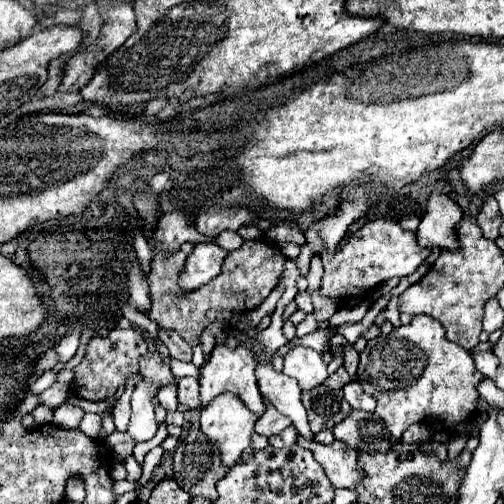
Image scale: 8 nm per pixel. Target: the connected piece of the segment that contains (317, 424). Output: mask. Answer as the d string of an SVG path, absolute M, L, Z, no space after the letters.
M325 384L313 388L311 392L303 392L301 402L307 408L313 434L317 434L321 428L333 428L351 410L351 406L343 398L343 390L331 390Z

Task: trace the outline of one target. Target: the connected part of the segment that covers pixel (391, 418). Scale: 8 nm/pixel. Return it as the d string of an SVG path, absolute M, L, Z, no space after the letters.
M417 314L413 316L411 324L399 326L389 334L379 334L375 340L367 342L365 350L359 352L357 382L377 400L375 414L383 418L385 426L395 438L401 438L401 434L415 422L439 420L443 425L452 427L453 422L469 420L469 416L477 412L477 384L481 378L483 374L475 368L471 352L455 342L449 342L445 338L445 328L427 314Z

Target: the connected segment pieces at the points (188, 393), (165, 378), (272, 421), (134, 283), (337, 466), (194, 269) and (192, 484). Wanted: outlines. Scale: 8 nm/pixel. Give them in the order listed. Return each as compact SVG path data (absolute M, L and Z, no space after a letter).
M181 378L177 386L179 386L179 402L181 404L185 404L189 408L201 408L197 378Z
M147 352L147 354L143 354L143 356L139 358L139 366L141 366L139 372L141 372L143 376L159 382L161 386L173 382L173 378L175 378L175 376L171 374L171 370L169 370L169 364L163 360L163 356L161 356L159 352Z
M265 404L265 406L267 406L265 414L255 424L257 434L269 438L269 436L275 436L275 434L279 434L291 426L291 420L287 420L287 416L283 416L273 404Z
M137 260L131 262L131 272L129 272L129 302L139 310L147 312L149 310L149 284L147 284L147 274L139 266Z
M297 434L297 444L313 452L315 460L319 460L329 482L335 488L353 488L361 480L361 472L357 466L357 450L349 448L345 442L333 440L333 444L327 446Z
M195 244L193 254L187 256L185 268L179 274L179 288L183 290L183 294L193 292L215 278L221 272L225 256L227 252L217 244Z
M191 430L187 436L179 438L173 454L173 472L177 484L191 496L205 496L209 500L217 498L215 482L229 472L225 464L219 462L219 450L201 430Z

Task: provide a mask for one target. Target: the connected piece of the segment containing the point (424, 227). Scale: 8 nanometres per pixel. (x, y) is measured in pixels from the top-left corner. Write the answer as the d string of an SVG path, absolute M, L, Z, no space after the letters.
M433 192L427 198L425 214L421 216L421 224L417 228L417 244L425 248L459 248L455 226L461 220L463 212L457 202L449 196Z

